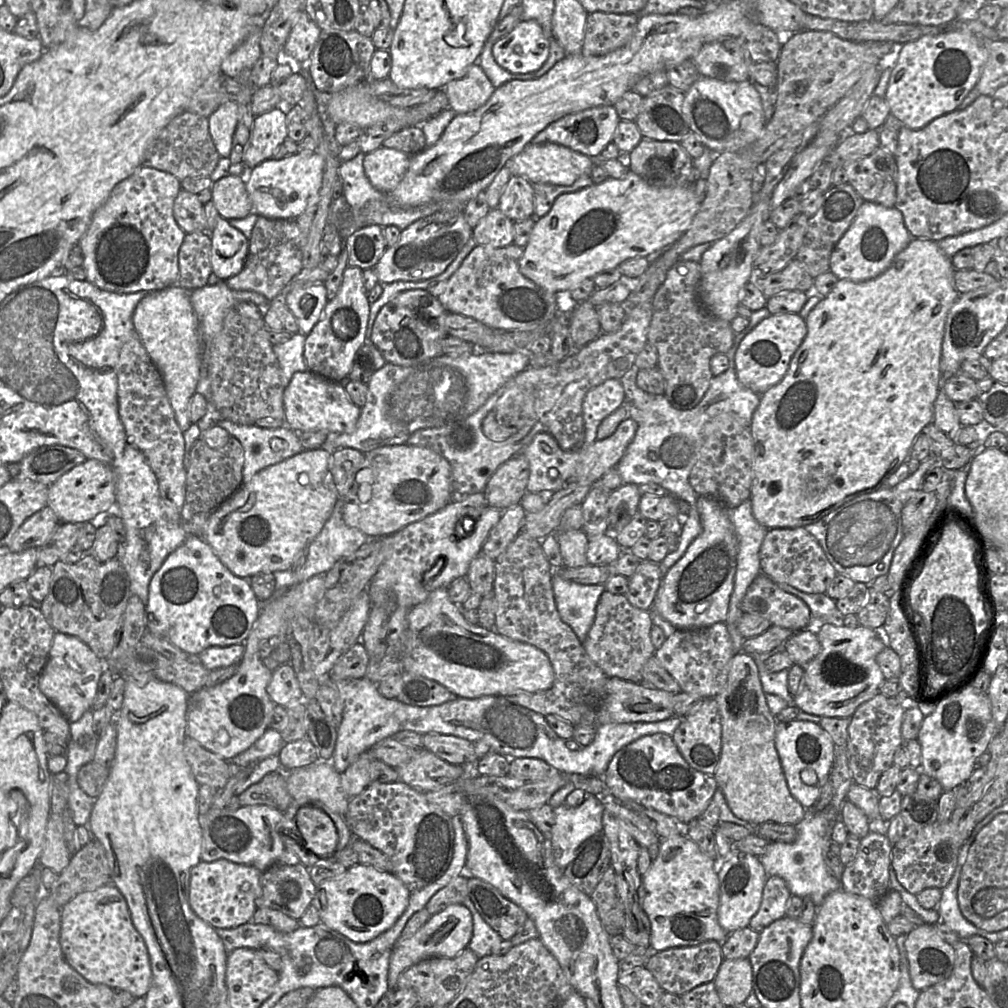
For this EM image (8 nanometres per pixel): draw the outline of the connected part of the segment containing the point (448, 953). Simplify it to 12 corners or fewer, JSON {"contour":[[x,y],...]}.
{"contour":[[462,904],[432,915],[397,939],[388,988],[427,958],[453,958],[469,944],[472,915]]}

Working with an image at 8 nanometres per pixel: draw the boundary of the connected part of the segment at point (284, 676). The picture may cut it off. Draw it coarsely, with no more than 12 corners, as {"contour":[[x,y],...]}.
{"contour":[[289,663],[272,671],[267,693],[275,705],[304,700]]}

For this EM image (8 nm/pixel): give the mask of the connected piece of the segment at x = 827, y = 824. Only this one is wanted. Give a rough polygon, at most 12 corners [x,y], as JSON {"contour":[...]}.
{"contour":[[806,809],[793,843],[757,856],[768,876],[817,908],[841,888],[824,861],[839,819]]}

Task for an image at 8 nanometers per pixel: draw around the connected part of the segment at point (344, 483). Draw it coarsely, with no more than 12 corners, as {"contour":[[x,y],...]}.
{"contour":[[332,452],[328,469],[334,489],[344,497],[363,469],[364,453]]}

